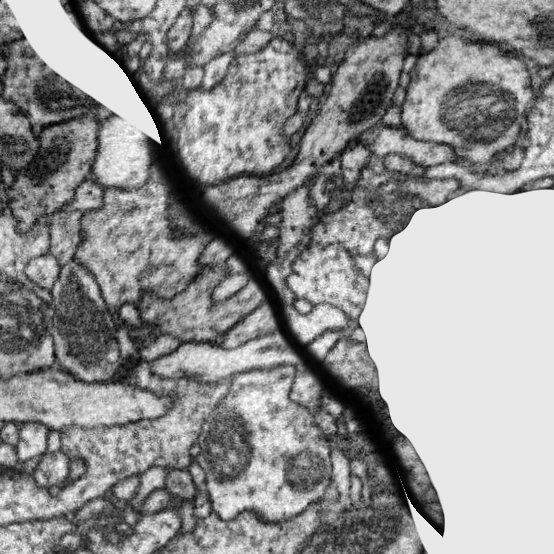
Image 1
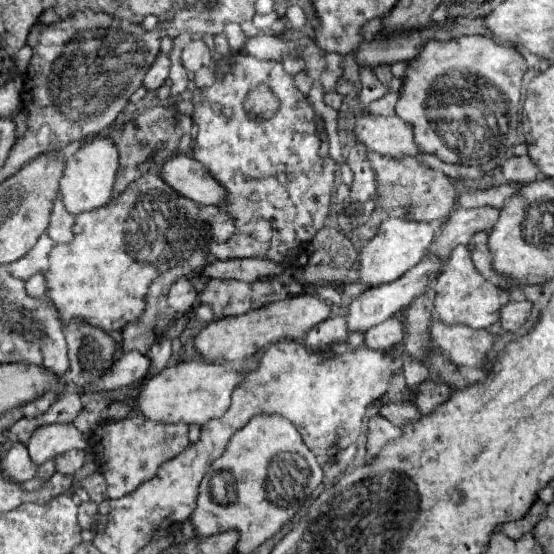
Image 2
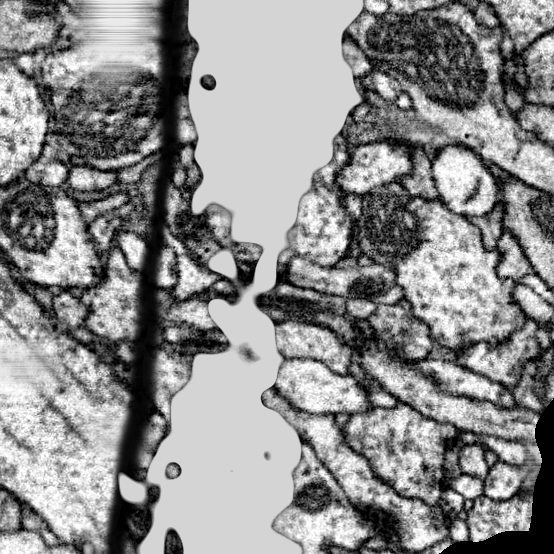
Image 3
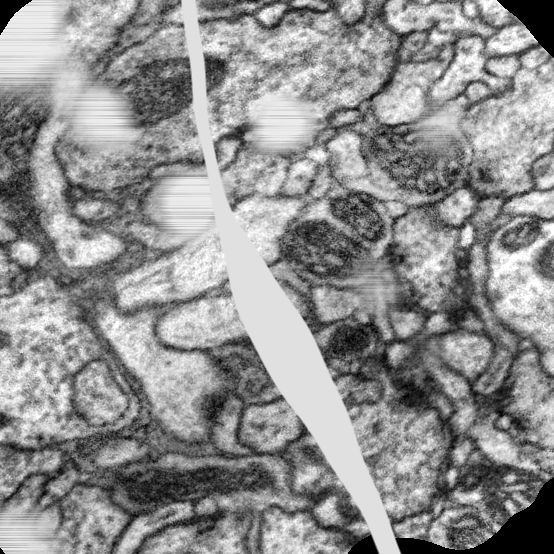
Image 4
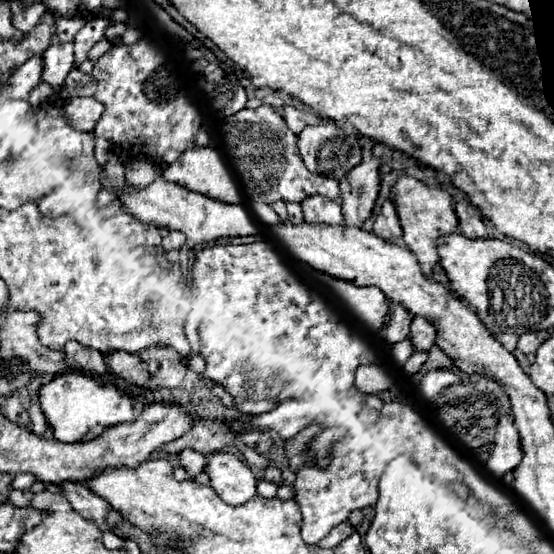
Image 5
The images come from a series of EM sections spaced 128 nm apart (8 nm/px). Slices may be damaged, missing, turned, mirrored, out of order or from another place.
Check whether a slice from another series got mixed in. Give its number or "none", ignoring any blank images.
4

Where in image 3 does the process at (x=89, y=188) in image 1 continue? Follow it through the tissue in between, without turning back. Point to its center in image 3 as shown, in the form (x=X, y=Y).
(x=490, y=225)

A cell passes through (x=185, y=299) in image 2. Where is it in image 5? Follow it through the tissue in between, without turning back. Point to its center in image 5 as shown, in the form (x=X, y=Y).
(x=174, y=239)

